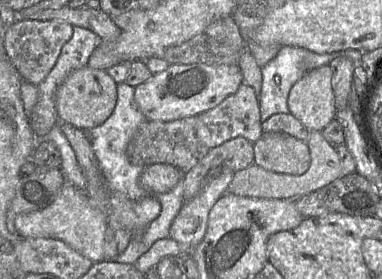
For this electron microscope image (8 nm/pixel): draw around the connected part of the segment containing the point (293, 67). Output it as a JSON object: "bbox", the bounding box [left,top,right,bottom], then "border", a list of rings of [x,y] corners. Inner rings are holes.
{"bbox":[258,46,362,122],"border":[[[282,46],[277,55],[266,65],[261,67],[262,89],[258,97],[261,121],[263,122],[277,113],[289,113],[287,105],[289,92],[292,86],[307,72],[324,65],[329,65],[334,58],[340,55],[349,58],[354,63],[355,67],[355,65],[360,65],[362,54],[362,51],[356,49],[318,54],[301,47]]]}

